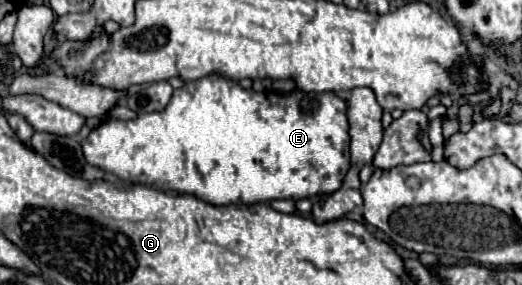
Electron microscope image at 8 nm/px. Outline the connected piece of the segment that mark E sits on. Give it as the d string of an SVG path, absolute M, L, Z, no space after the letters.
M205 76L197 82L187 82L183 88L175 90L171 104L163 112L138 114L136 119L129 121L109 118L109 120L101 122L95 130L91 130L91 134L85 140L81 140L81 148L83 148L83 156L89 164L93 164L105 172L111 172L127 182L139 182L139 184L157 186L163 190L177 190L183 194L193 194L201 200L207 200L209 204L255 204L255 202L265 202L265 200L273 200L273 198L301 200L301 198L309 198L315 194L331 194L331 192L339 190L347 170L351 168L347 132L349 132L349 123L345 116L345 100L332 92L321 92L321 94L309 92L307 94L307 92L293 90L287 96L257 94L253 90L243 90L233 80L227 80L221 76Z

